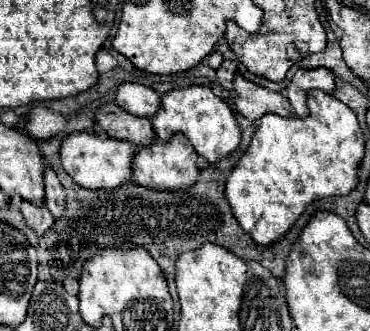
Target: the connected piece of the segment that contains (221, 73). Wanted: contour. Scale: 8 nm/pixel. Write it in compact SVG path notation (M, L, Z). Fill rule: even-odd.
M223 60L221 68L217 70L217 80L219 80L219 84L221 84L225 90L233 90L233 76L235 76L235 72L237 72L235 62Z

